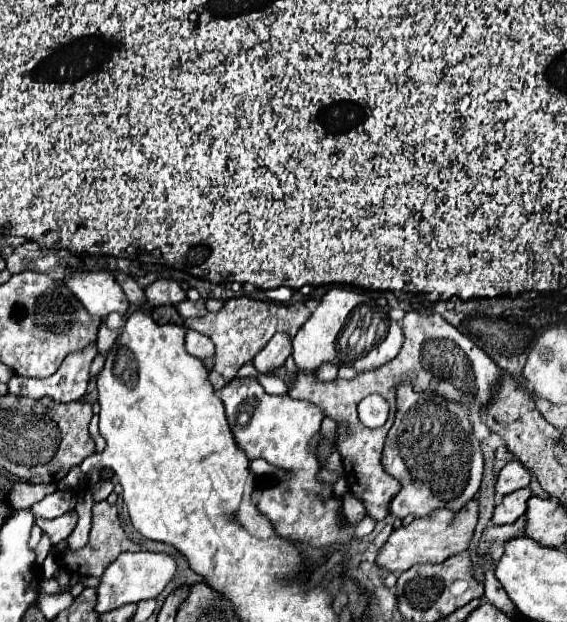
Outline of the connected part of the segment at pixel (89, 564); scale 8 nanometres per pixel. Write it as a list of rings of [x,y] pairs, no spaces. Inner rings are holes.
[[[101,501],[101,503],[95,503],[93,505],[93,527],[91,527],[91,537],[89,537],[89,543],[79,549],[79,551],[67,551],[65,547],[65,541],[59,543],[55,547],[57,555],[59,555],[59,561],[61,561],[61,567],[73,575],[79,575],[79,577],[87,577],[87,575],[93,575],[93,577],[101,577],[101,573],[105,571],[105,567],[123,551],[139,551],[141,547],[135,545],[133,541],[127,539],[125,531],[121,529],[121,523],[119,523],[119,517],[117,517],[117,509],[115,505],[109,505],[107,501]]]

